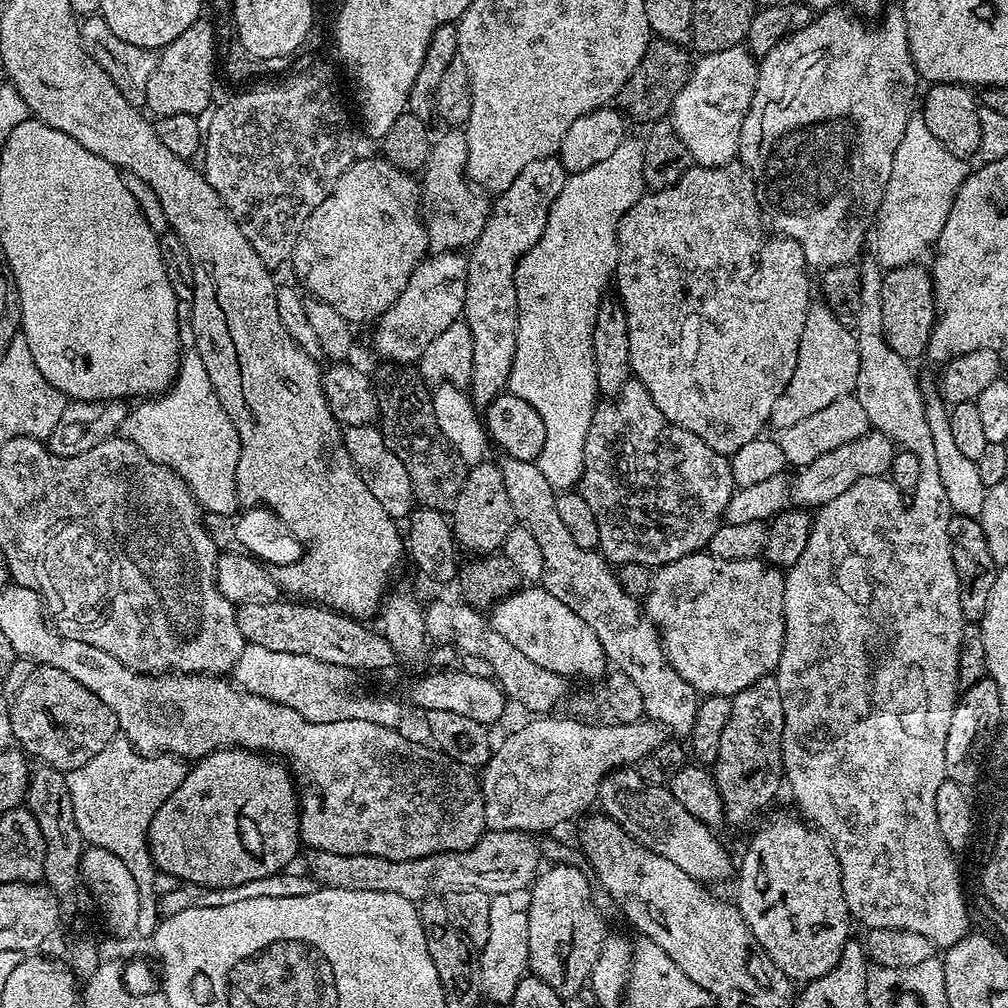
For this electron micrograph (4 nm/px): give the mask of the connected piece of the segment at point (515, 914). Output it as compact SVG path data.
M494 896L490 902L490 930L479 949L482 966L482 990L484 1000L492 1004L511 1005L518 984L529 971L530 930L528 914L523 907L515 904L512 896Z

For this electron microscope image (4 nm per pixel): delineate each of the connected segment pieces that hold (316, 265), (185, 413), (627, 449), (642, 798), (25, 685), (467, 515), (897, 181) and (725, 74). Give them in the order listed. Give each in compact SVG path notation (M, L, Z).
M387 158L353 160L352 165L342 174L342 178L338 178L338 182L332 187L332 193L326 198L326 202L322 202L322 206L318 206L318 210L314 210L314 214L310 214L310 218L304 227L304 233L300 235L296 248L292 251L290 268L296 271L296 276L300 279L298 281L299 287L309 297L334 306L334 310L338 310L338 314L342 314L342 318L346 318L349 324L353 326L364 324L367 320L369 322L378 320L380 315L396 301L398 294L402 294L402 290L406 290L406 282L410 282L410 274L414 274L414 270L420 265L420 261L425 259L430 252L428 231L420 210L420 189L421 185L413 173L403 172L398 166L390 163Z
M195 350L185 351L181 355L180 369L176 372L172 387L149 402L137 404L140 405L133 407L122 422L119 435L138 446L146 458L157 460L171 472L177 472L205 513L233 515L238 508L236 467L240 457L240 439L238 430L234 430L234 422L230 422L230 414L226 414L226 410L222 410L222 402L218 402L210 374L206 374L206 362L202 362L200 355Z
M630 378L626 382L626 386L622 386L622 390L617 396L597 403L596 413L594 413L590 422L590 430L586 434L584 472L580 476L578 491L582 498L586 498L586 506L590 506L590 511L592 511L594 519L598 522L599 551L604 559L613 565L645 564L649 570L655 570L683 556L705 551L708 543L719 530L724 520L726 506L736 489L737 486L734 482L734 474L732 473L729 457L718 454L718 450L710 450L710 446L706 446L706 442L702 442L702 438L690 434L690 430L686 430L682 426L673 424L671 420L667 420L662 414L662 410L658 410L658 406L654 406L654 402L650 398L650 390L646 390L646 386L642 386L640 380Z
M617 770L609 773L600 784L598 804L604 808L603 815L614 822L624 825L628 832L642 846L654 850L654 854L662 854L662 858L670 858L674 866L686 870L690 878L699 880L705 886L716 886L723 880L733 879L734 860L724 849L724 844L715 836L713 829L703 824L690 810L686 810L669 792L667 787L651 784L643 780L636 770Z
M20 660L12 665L7 680L3 681L2 688L4 688L2 698L8 704L13 741L33 761L48 764L65 774L78 766L86 766L86 762L90 762L90 758L94 758L94 754L106 750L108 743L118 734L118 725L110 706L106 706L106 702L102 702L102 698L98 698L90 690L86 690L86 686L82 686L82 682L74 682L74 678L70 678L70 674L62 674L62 670L54 670L54 666Z
M497 463L474 464L467 469L462 494L458 494L458 502L452 507L450 519L457 545L463 551L465 548L472 552L468 554L496 554L503 549L506 534L510 534L517 519Z
M914 114L908 120L906 134L902 134L902 140L898 142L889 182L884 186L884 197L880 203L880 211L877 212L874 221L876 256L880 259L881 269L901 268L903 264L919 261L920 255L927 248L929 251L935 245L936 240L942 234L942 226L946 226L950 206L954 206L958 190L963 186L969 171L968 160L950 154L950 150L946 150L942 146L942 142L938 142L938 138L934 138L934 134L930 134L930 126L926 126L923 115Z
M737 46L730 50L705 52L692 65L692 73L682 86L678 98L674 98L670 111L670 119L678 138L686 142L686 150L690 150L693 161L699 166L722 166L731 164L737 159L740 151L740 135L742 122L750 110L750 102L754 98L756 80L760 76L757 57L747 47Z

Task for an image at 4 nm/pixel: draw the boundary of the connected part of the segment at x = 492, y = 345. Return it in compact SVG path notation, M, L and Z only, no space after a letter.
M559 155L537 158L534 162L529 162L518 173L518 178L514 178L514 182L510 182L508 189L495 197L488 213L486 226L467 253L466 282L468 289L464 299L463 319L470 326L470 334L474 338L470 395L472 403L476 405L477 409L487 408L489 402L508 387L510 370L514 362L514 350L516 349L516 331L518 330L516 267L520 259L542 238L542 234L546 230L546 218L550 218L550 206L554 206L554 198L558 198L558 194L562 194L562 186L567 182L568 177L569 173L565 172L564 163L560 161Z

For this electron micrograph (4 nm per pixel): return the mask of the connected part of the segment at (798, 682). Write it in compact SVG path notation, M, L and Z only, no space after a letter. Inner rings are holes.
M928 456L928 464L921 468L921 477L918 478L918 486L911 495L912 500L909 508L904 507L905 500L887 477L875 476L874 478L862 478L850 486L849 490L840 494L830 502L823 504L815 513L810 530L810 542L806 542L806 550L802 550L802 558L794 562L791 568L787 569L784 578L784 645L780 661L774 673L774 679L778 686L778 694L782 698L782 714L784 715L784 729L782 730L782 758L784 759L784 780L792 787L792 796L796 799L796 804L801 808L803 819L811 822L831 843L834 845L834 851L838 862L840 863L840 873L842 874L842 890L846 898L849 917L853 921L861 920L868 927L868 930L879 930L882 928L897 928L898 930L910 930L914 934L922 934L922 938L929 940L933 946L940 950L953 948L961 938L969 935L968 928L968 908L964 905L964 892L960 889L960 880L962 880L961 869L954 859L952 852L946 846L942 838L942 830L938 830L938 810L936 809L936 799L938 790L944 785L948 776L946 766L946 756L950 747L950 737L953 735L952 720L956 716L956 706L958 703L958 666L960 665L960 646L964 642L966 635L966 621L962 614L960 605L960 595L958 594L958 574L954 570L954 558L950 554L950 542L948 541L948 530L950 518L954 515L950 506L950 498L947 497L946 490L943 489L942 478L939 477L938 458L932 460Z

